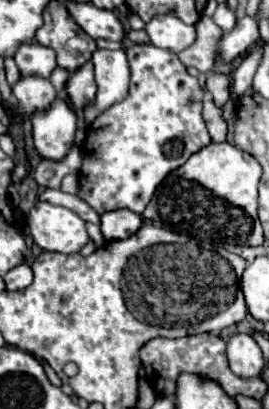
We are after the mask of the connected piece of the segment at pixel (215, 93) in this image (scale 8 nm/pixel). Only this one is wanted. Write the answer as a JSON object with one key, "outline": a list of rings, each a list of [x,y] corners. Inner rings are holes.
{"outline":[[[212,73],[212,75],[208,75],[206,89],[212,93],[214,103],[218,107],[222,107],[230,99],[230,77],[228,75],[220,75],[220,73]]]}

